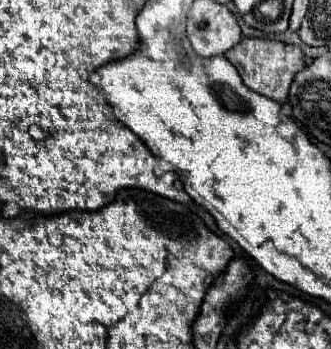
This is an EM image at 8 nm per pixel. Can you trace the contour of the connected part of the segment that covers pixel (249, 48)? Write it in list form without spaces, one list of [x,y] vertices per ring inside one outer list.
[[[244,37],[236,47],[228,49],[224,57],[238,69],[244,85],[268,99],[274,99],[278,103],[284,103],[288,97],[290,83],[294,75],[306,65],[304,53],[298,45],[288,45],[282,41],[270,41],[270,39],[254,39]]]

